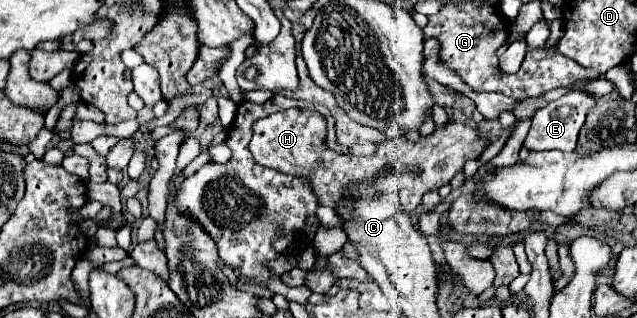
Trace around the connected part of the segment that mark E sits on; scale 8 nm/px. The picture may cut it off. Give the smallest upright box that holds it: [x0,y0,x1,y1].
[525,90,597,152]

